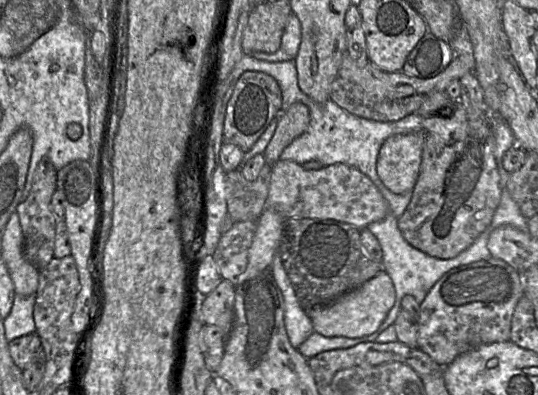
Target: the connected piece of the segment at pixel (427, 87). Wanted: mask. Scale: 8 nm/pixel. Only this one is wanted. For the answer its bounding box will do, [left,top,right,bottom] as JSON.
[330,23,476,122]

